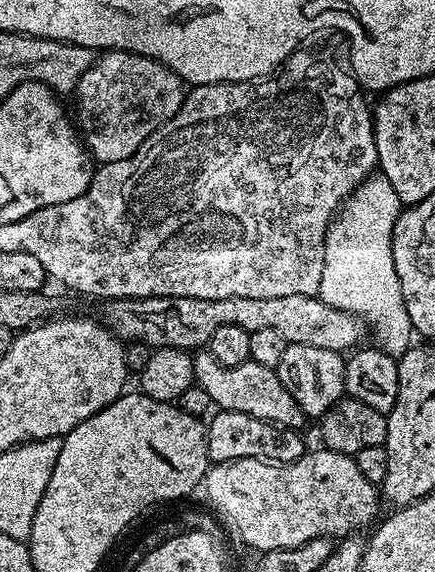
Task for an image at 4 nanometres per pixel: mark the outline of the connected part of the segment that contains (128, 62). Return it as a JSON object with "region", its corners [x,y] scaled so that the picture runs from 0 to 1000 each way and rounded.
{"region":[[[248,86],[237,91],[239,96],[214,108],[207,121],[198,121],[198,128],[189,128],[189,135],[179,142],[170,171],[175,171],[175,201],[170,194],[170,208],[179,217],[182,234],[193,245],[193,255],[200,257],[205,271],[223,287],[237,288],[241,285],[260,285],[262,281],[280,281],[294,278],[308,269],[326,253],[326,247],[336,247],[336,240],[345,240],[345,233],[354,233],[368,220],[375,219],[391,205],[400,205],[400,198],[409,198],[409,191],[423,180],[423,168],[428,164],[428,145],[405,133],[400,124],[377,119],[359,103],[349,103],[345,96],[317,96],[303,89],[271,89],[264,86]]]}

